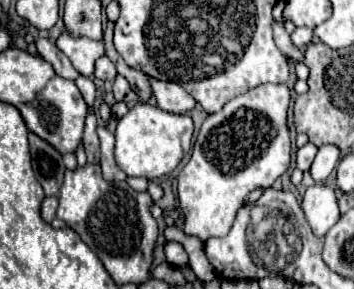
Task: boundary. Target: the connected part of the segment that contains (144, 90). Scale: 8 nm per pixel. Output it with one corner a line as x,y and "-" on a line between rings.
109,22
107,24
107,28
105,28
105,32
103,32
103,42
105,42
105,54
111,58
111,62
117,66
117,74
121,74
123,78
127,78
127,82
131,84
131,88
137,92
137,96
141,98
141,102
147,102
149,98
151,98
151,84
149,84
149,78
143,74
143,72
139,72
139,70
135,70
135,68
131,68
131,66
127,66
125,64
125,60
119,56
119,52
115,52
115,46
113,46
113,24

